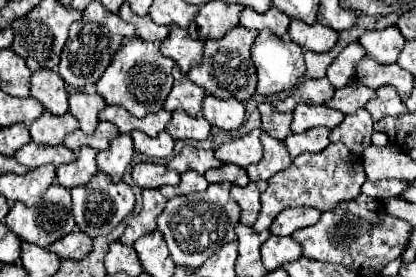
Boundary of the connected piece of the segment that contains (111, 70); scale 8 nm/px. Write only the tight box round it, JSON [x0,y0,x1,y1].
[96,37,174,117]

